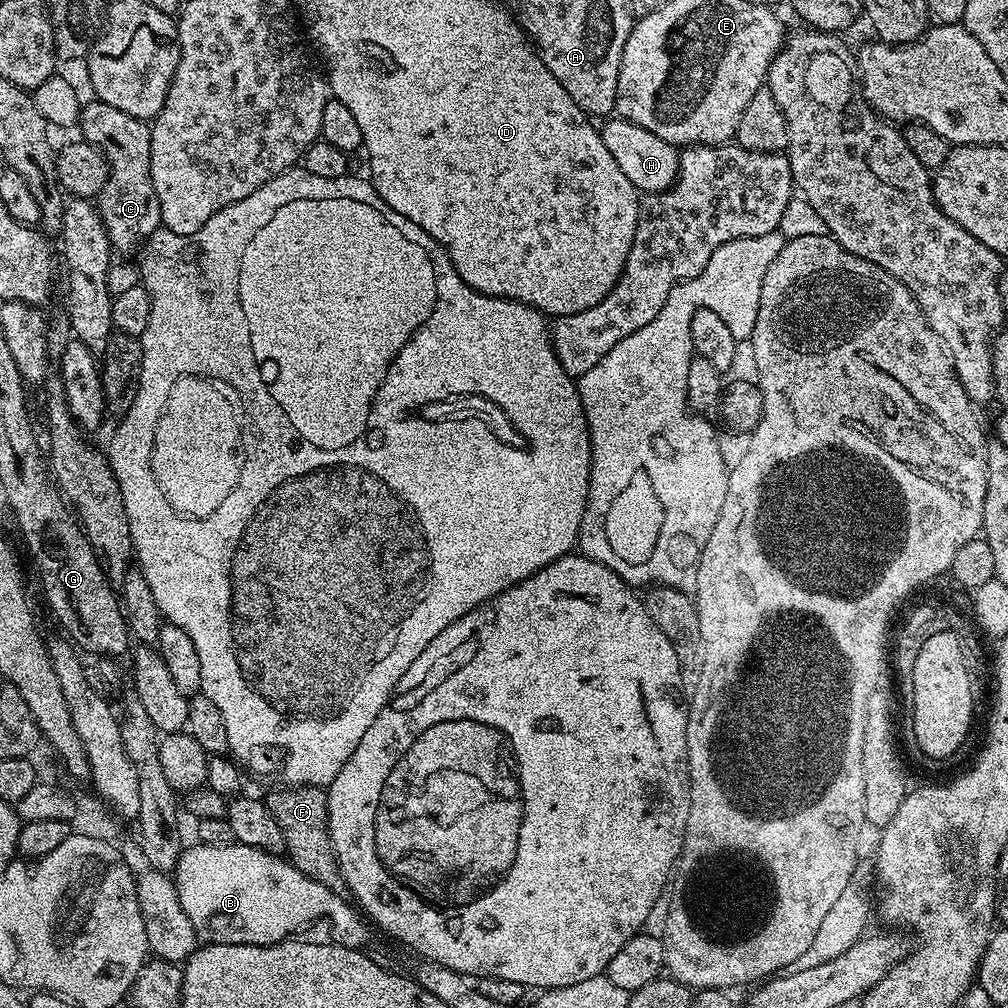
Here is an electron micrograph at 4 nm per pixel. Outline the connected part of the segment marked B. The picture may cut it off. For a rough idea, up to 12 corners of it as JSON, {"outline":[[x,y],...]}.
{"outline":[[185,847],[178,902],[204,944],[312,932],[365,947],[365,917],[284,856]]}

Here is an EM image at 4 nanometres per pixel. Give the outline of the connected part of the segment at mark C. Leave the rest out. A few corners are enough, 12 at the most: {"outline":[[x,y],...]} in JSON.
{"outline":[[98,99],[78,114],[108,181],[94,203],[113,249],[161,228],[152,129]]}

